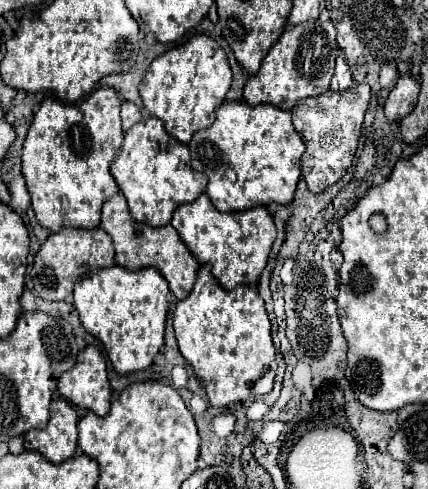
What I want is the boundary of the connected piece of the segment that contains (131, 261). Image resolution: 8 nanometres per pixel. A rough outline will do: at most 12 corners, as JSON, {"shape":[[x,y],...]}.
{"shape":[[122,192],[102,224],[126,270],[158,268],[186,298],[198,260],[174,228],[136,222]]}

